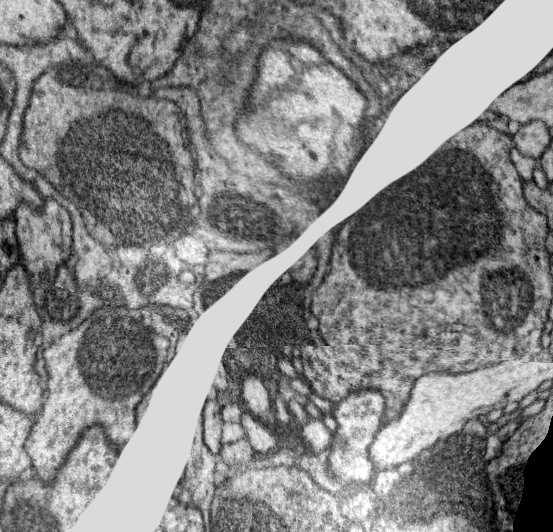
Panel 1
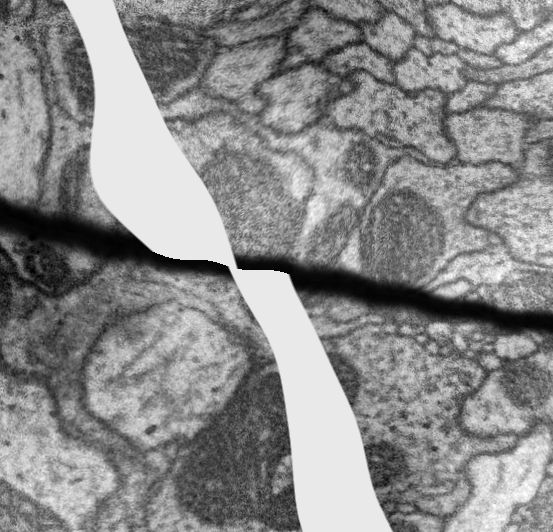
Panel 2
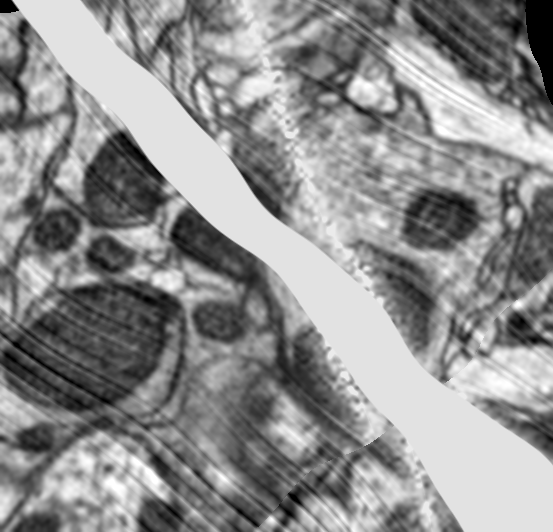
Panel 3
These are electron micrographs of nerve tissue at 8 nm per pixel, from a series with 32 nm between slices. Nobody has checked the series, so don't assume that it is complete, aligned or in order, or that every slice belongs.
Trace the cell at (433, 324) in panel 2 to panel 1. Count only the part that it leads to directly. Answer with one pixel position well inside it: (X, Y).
(287, 367)

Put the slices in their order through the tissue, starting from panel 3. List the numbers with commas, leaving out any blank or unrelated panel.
3, 1, 2

